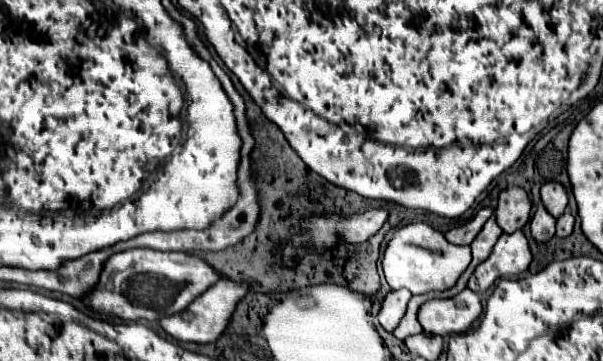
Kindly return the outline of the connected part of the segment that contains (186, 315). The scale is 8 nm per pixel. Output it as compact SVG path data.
M218 280L212 284L204 294L200 294L184 312L178 312L174 316L164 316L160 320L160 326L164 332L168 332L174 340L180 342L196 342L196 344L212 344L218 340L218 336L224 332L236 304L240 298L248 294L248 284L238 284L232 280Z

